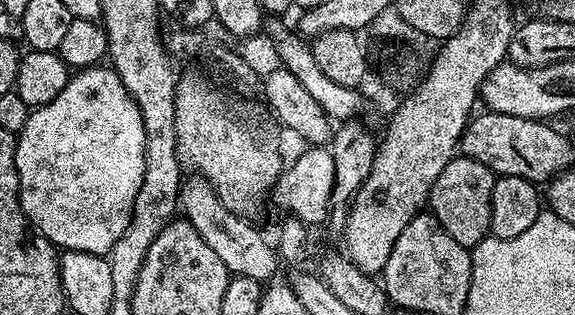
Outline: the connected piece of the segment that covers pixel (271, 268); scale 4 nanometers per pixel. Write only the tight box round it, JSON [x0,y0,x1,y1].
[179,177,280,282]

